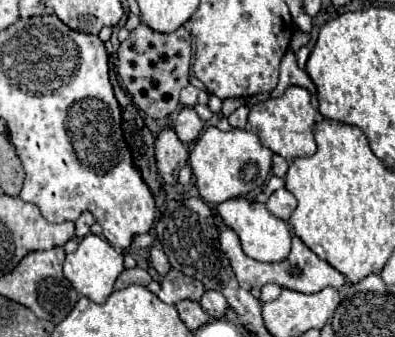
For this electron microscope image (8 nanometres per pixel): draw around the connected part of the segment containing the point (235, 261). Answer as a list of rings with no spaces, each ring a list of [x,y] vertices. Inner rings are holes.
[[[225,228],[221,230],[219,234],[219,246],[223,250],[223,254],[229,258],[231,262],[231,268],[237,276],[237,282],[241,288],[245,290],[251,290],[251,288],[263,288],[265,284],[273,282],[281,288],[289,288],[289,290],[295,290],[295,292],[303,292],[303,294],[315,294],[327,286],[333,286],[333,288],[341,288],[345,284],[345,276],[341,272],[337,272],[331,264],[327,264],[325,260],[321,260],[313,250],[309,250],[297,236],[293,236],[293,242],[291,242],[291,252],[285,260],[281,262],[257,262],[249,256],[245,256],[245,252],[241,250],[241,242],[239,242],[239,236]]]

